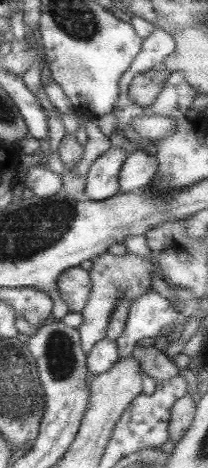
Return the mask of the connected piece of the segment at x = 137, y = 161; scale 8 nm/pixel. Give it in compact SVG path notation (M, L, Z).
M134 150L120 172L120 193L126 194L148 185L156 171L156 160L149 150Z

